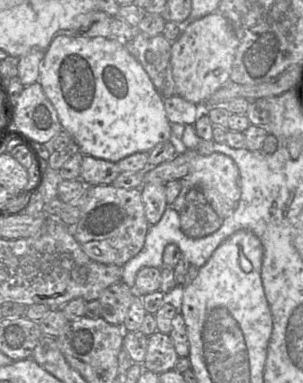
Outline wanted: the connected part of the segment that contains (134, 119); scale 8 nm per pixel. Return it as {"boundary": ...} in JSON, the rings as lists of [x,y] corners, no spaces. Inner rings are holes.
{"boundary":[[[55,37],[40,62],[38,82],[56,110],[61,128],[71,136],[82,155],[117,163],[134,153],[149,153],[164,141],[170,141],[177,154],[188,150],[182,140],[173,135],[164,98],[154,87],[148,73],[125,45],[112,37]]]}

